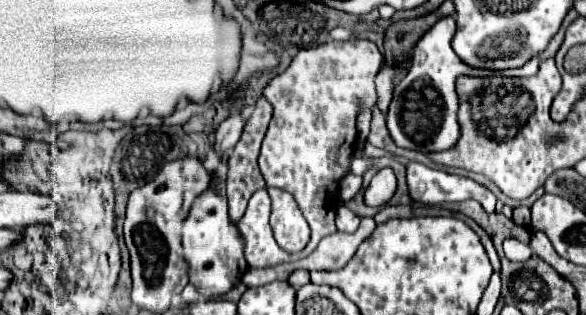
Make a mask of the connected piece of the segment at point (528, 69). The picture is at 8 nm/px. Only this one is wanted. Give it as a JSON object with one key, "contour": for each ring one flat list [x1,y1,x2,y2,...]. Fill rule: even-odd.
{"contour":[[534,56,523,67,503,70,499,74,506,77,531,77,537,74,539,63,539,58]]}

